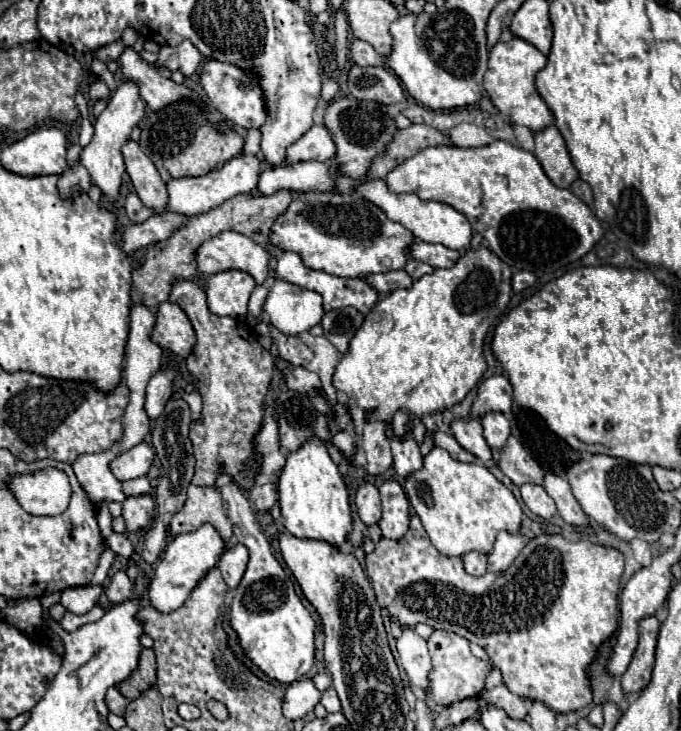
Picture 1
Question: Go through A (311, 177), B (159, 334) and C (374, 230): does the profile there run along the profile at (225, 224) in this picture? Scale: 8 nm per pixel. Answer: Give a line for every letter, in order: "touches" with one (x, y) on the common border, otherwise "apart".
A: touches (271, 194)
B: touches (160, 304)
C: touches (278, 216)

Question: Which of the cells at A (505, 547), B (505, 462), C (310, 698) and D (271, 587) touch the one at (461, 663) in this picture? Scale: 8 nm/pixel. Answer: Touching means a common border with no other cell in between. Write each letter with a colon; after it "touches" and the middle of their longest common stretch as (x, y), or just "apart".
A: apart
B: apart
C: apart
D: apart

